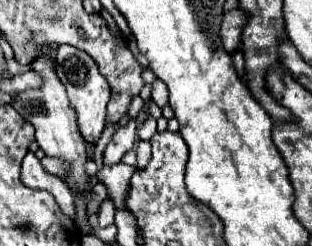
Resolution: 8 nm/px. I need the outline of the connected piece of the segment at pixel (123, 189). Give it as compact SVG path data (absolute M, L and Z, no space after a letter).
M120 162L111 168L102 168L98 173L98 181L102 181L108 187L108 195L112 197L118 209L124 209L124 199L128 193L130 177L135 171L136 167Z

